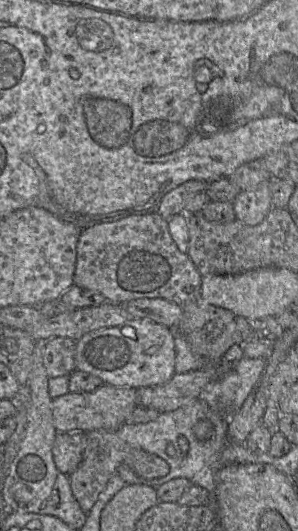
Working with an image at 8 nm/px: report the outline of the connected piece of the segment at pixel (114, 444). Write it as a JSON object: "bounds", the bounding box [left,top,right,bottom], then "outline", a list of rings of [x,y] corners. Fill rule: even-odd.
{"bounds":[69,430,170,514],"outline":[[[94,430],[88,432],[83,460],[79,467],[69,475],[73,495],[86,514],[90,512],[99,494],[104,490],[109,479],[117,473],[117,468],[121,464],[128,465],[138,476],[145,479],[166,476],[170,469],[162,458],[127,443],[118,436],[116,431]]]}

